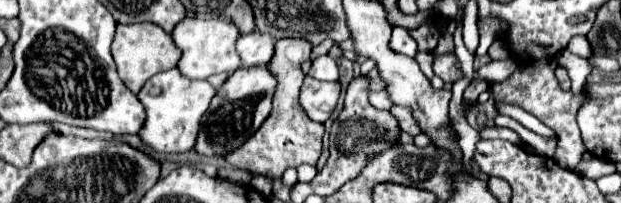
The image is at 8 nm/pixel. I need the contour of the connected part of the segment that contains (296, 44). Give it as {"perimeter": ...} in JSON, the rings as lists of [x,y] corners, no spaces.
{"perimeter":[[[279,39],[275,43],[275,55],[267,65],[271,71],[275,71],[275,77],[279,79],[279,87],[273,99],[273,111],[267,117],[267,123],[263,123],[263,127],[259,127],[259,131],[251,135],[247,143],[223,157],[229,165],[251,171],[253,175],[269,175],[275,179],[279,179],[287,167],[299,167],[301,163],[317,165],[317,159],[321,155],[323,125],[307,119],[303,107],[299,107],[297,101],[305,77],[301,65],[311,57],[311,49],[313,45],[307,39]]]}

